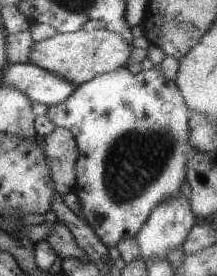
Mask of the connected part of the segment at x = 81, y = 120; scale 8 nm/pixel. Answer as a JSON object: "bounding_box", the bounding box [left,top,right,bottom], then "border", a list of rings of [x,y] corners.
{"bounding_box":[46,66,193,246],"border":[[[125,66],[94,76],[91,80],[77,85],[65,100],[58,102],[56,105],[48,106],[46,115],[57,127],[69,129],[73,133],[76,145],[78,146],[79,158],[76,162],[76,186],[72,189],[75,192],[75,196],[79,199],[82,208],[80,214],[77,216],[88,222],[93,232],[97,234],[105,246],[115,246],[124,238],[134,237],[139,232],[141,226],[143,226],[143,223],[148,219],[154,206],[168,199],[171,195],[176,195],[180,192],[181,182],[186,178],[186,164],[188,160],[185,154],[193,149],[188,143],[190,110],[176,82],[168,81],[158,66],[154,66],[154,68],[147,71],[140,71],[138,74],[132,74],[127,69],[127,66]]]}

